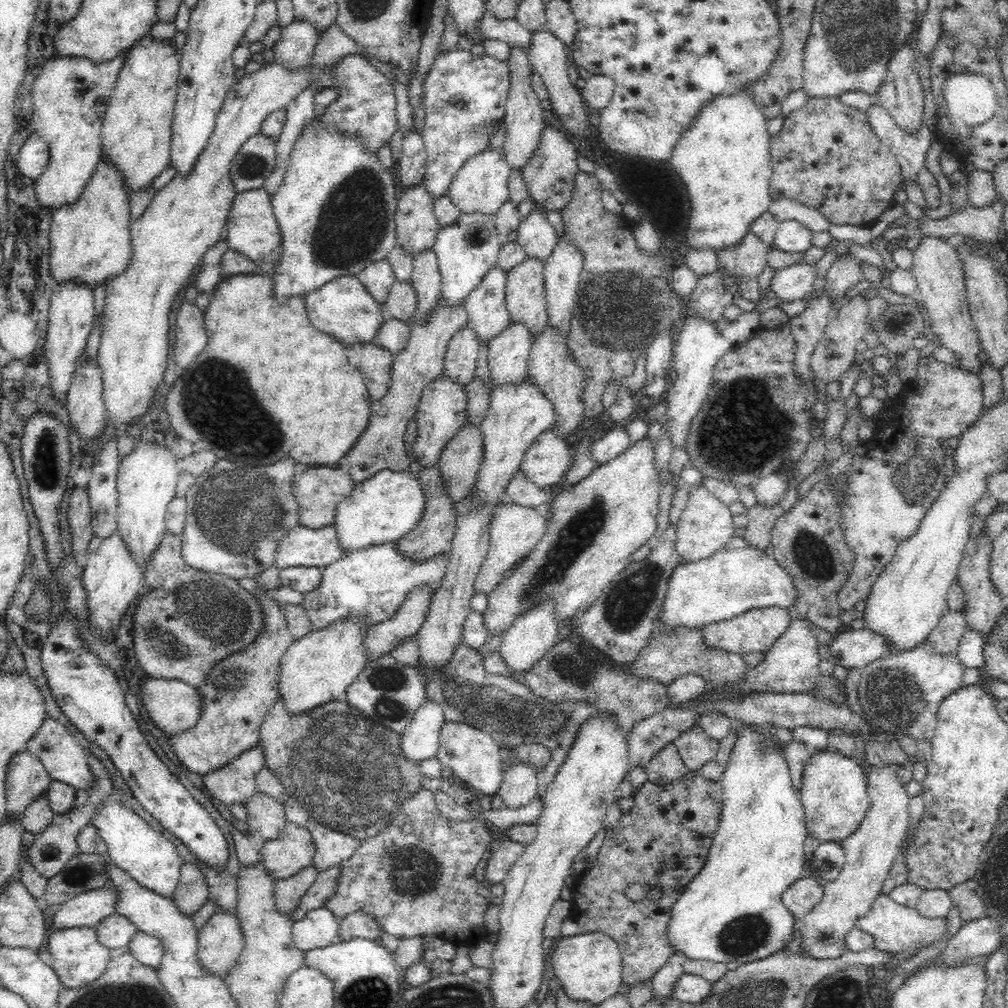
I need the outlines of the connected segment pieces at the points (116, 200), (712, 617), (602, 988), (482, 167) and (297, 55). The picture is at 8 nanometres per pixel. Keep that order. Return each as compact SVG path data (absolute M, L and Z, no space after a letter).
M100 150L96 168L92 170L88 182L84 184L84 192L74 204L62 204L52 213L50 237L50 273L53 281L82 281L92 284L106 283L111 277L120 275L128 265L132 256L131 243L131 212L130 190L127 188L124 177L113 162Z
M753 547L726 549L706 559L678 564L670 576L665 599L656 618L664 623L664 631L669 633L678 627L702 628L754 608L786 608L794 605L794 598L796 589L792 585L792 577L776 563L775 557L768 557L764 551Z
M603 932L580 933L559 937L551 951L553 974L560 979L568 996L599 1004L614 996L622 986L622 955L619 944Z
M487 147L474 156L468 156L468 160L460 166L449 186L449 197L459 209L464 212L483 212L484 214L496 214L496 211L504 200L509 198L509 188L507 180L512 172L512 167L507 159L507 154L503 152L503 147Z
M295 17L288 26L284 26L280 39L273 46L275 61L298 69L308 65L312 60L318 42L316 27L304 18Z

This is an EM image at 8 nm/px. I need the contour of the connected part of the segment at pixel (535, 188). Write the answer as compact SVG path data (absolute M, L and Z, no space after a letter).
M545 125L540 134L540 140L530 160L527 160L522 168L522 174L528 189L529 195L535 200L535 206L544 211L560 211L564 204L572 196L575 176L578 174L577 161L580 154L574 144L566 137L564 132Z

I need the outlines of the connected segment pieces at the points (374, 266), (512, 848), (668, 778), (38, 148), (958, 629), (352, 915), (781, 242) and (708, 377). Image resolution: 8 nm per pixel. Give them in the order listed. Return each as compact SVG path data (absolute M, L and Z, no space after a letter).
M387 259L369 263L356 277L380 305L387 306L392 286L397 282Z
M501 838L488 854L485 878L495 884L503 883L508 876L508 871L522 854L524 847L524 844L515 840Z
M673 742L662 748L648 762L645 770L647 780L658 785L671 784L675 779L680 779L689 772Z
M34 132L20 147L15 165L22 175L35 180L43 173L48 161L49 146Z
M947 608L940 616L936 628L932 628L928 634L927 641L936 652L957 654L958 645L968 626L962 610Z
M363 910L348 913L339 920L339 940L352 940L356 937L366 938L368 940L378 940L383 930L377 923L377 920Z
M780 221L775 243L778 245L777 248L784 252L805 252L813 246L812 233L812 230L799 221Z
M700 315L682 317L676 330L673 360L671 361L672 368L676 369L678 375L674 381L670 381L669 389L662 399L670 407L665 416L669 420L667 428L672 436L674 446L680 446L680 444L687 442L692 419L702 407L711 388L716 363L732 348L723 332L711 320L702 318Z

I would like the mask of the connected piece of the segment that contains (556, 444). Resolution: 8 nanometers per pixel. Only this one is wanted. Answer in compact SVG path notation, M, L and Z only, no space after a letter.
M551 427L538 435L519 465L530 480L548 491L552 484L564 478L573 458L574 452L566 439L558 436Z

